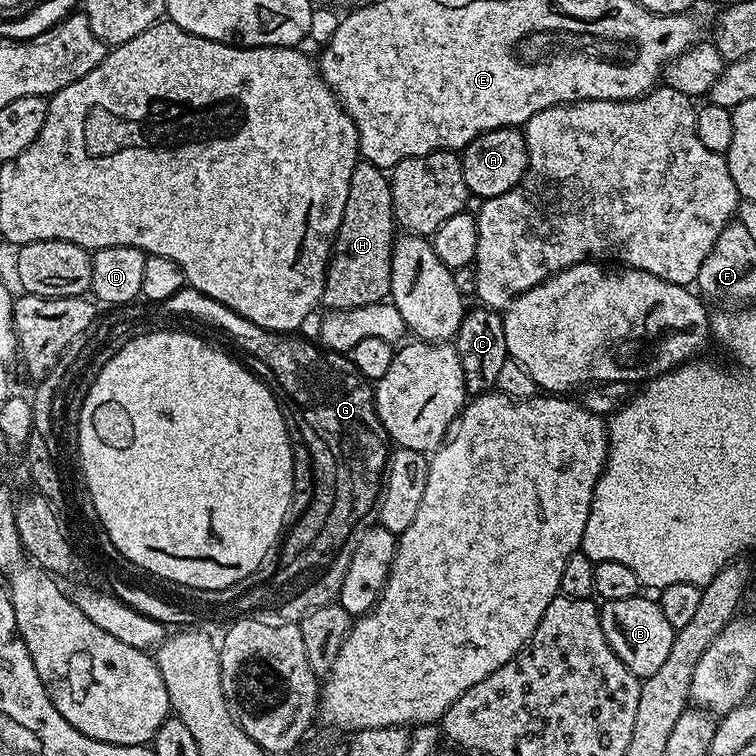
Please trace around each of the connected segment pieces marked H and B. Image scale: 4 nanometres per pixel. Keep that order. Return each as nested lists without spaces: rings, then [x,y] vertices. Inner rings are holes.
[[[361,159],[350,174],[350,194],[346,210],[328,258],[328,275],[324,277],[323,307],[328,310],[361,308],[389,299],[392,245],[396,243],[398,225],[392,209],[392,182],[389,173]]]
[[[637,594],[634,598],[622,598],[622,602],[605,600],[599,609],[602,634],[606,634],[610,650],[614,650],[614,654],[618,654],[636,676],[643,678],[657,672],[662,662],[666,662],[677,633],[677,629],[670,626],[666,614],[662,614],[659,603],[655,599],[647,600],[644,594]]]

